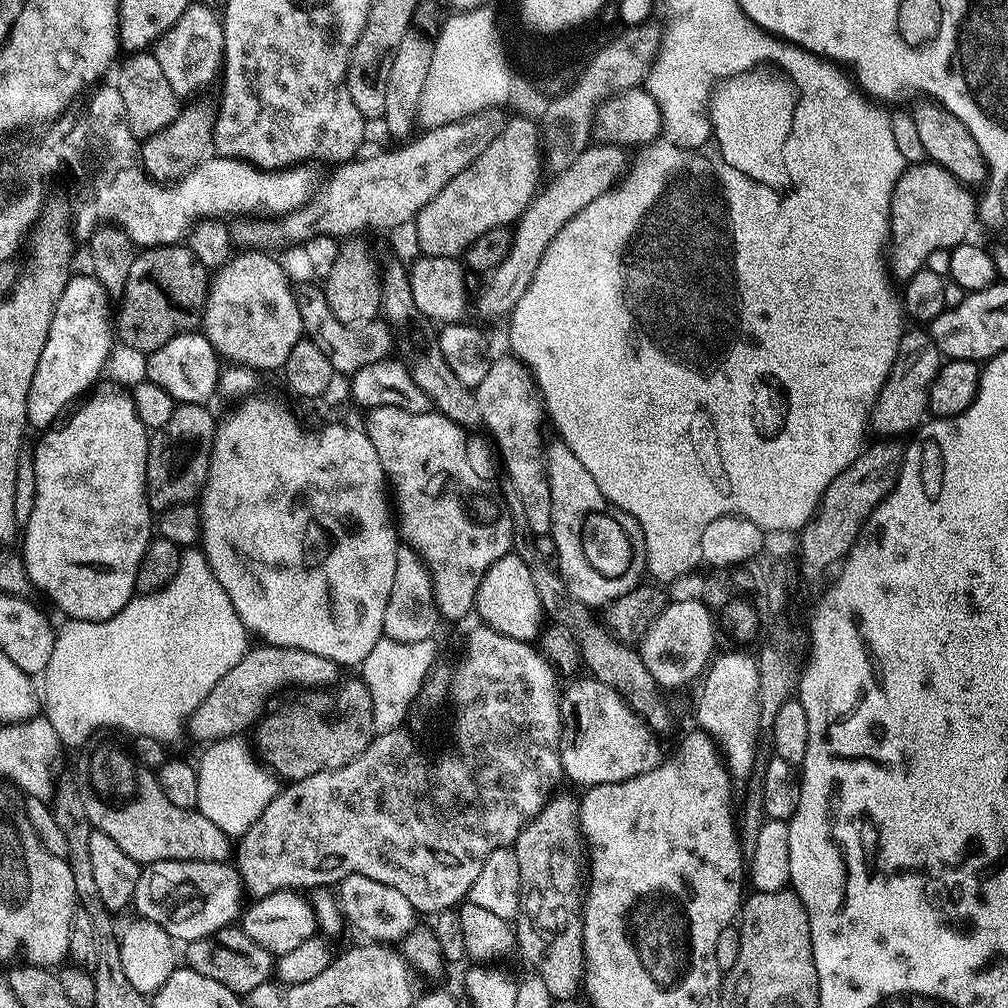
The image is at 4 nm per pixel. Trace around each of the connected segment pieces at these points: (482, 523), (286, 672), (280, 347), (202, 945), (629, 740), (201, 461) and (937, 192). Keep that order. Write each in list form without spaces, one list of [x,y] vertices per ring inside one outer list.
[[[378,406],[367,409],[366,416],[368,437],[374,442],[374,450],[378,450],[382,470],[394,497],[399,539],[420,555],[432,576],[432,602],[437,613],[443,619],[445,616],[448,620],[460,620],[475,609],[478,586],[486,570],[490,570],[498,558],[513,551],[512,513],[496,477],[498,460],[493,445],[483,435],[471,436],[467,427],[437,410],[411,412],[398,406]]]
[[[261,643],[259,647],[249,647],[245,656],[233,668],[226,670],[222,678],[218,678],[214,690],[210,690],[210,694],[202,699],[201,704],[187,718],[186,729],[194,739],[215,742],[239,737],[244,734],[240,732],[246,731],[248,727],[249,731],[265,715],[264,707],[279,692],[287,688],[324,690],[341,679],[341,669],[330,658],[286,646]]]
[[[244,250],[241,256],[233,255],[227,263],[215,269],[208,286],[208,296],[204,302],[202,317],[202,335],[214,346],[217,356],[236,366],[251,370],[258,368],[283,369],[286,358],[290,358],[290,350],[294,342],[304,336],[302,318],[298,314],[298,302],[293,285],[288,285],[288,276],[284,268],[264,250]]]
[[[229,926],[215,936],[187,941],[183,948],[182,960],[187,967],[193,968],[198,974],[206,974],[206,978],[214,978],[214,982],[222,982],[222,986],[237,994],[246,994],[254,990],[254,986],[262,986],[262,982],[272,980],[274,976],[272,953],[258,946],[258,942],[247,936],[240,926]]]
[[[585,678],[576,680],[563,689],[560,697],[560,719],[562,721],[562,743],[560,760],[563,762],[564,775],[570,781],[583,786],[593,784],[621,784],[623,780],[634,778],[654,770],[661,762],[660,744],[657,733],[639,712],[615,689],[600,680]]]
[[[177,403],[174,414],[166,418],[166,426],[155,429],[148,437],[146,458],[146,486],[148,502],[153,509],[163,510],[175,504],[190,504],[199,497],[208,477],[208,459],[212,456],[212,443],[216,437],[217,417],[212,417],[211,407],[202,404]]]
[[[925,162],[923,164],[910,164],[905,167],[904,173],[898,178],[898,182],[892,191],[892,213],[890,222],[892,230],[890,233],[890,268],[897,281],[903,282],[914,275],[919,268],[925,267],[927,259],[934,250],[949,250],[957,248],[959,244],[965,243],[976,228],[977,221],[977,197],[973,194],[965,181],[959,180],[950,174],[940,164]]]

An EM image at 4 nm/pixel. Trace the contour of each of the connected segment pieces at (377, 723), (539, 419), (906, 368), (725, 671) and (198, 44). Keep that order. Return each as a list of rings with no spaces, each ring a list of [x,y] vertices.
[[[381,638],[374,646],[374,650],[366,654],[362,665],[362,679],[370,690],[374,729],[377,733],[392,732],[405,723],[403,720],[407,718],[412,703],[418,700],[425,680],[437,663],[436,643],[435,639],[422,642],[394,642]]]
[[[507,355],[489,363],[485,378],[474,389],[477,406],[483,426],[488,427],[487,435],[494,441],[503,471],[504,468],[508,471],[508,484],[521,499],[529,526],[536,536],[547,536],[552,531],[552,495],[548,485],[544,440],[546,409],[528,365],[515,355]]]
[[[922,328],[913,329],[905,331],[901,338],[892,373],[886,378],[876,405],[872,408],[871,427],[877,428],[880,431],[877,433],[884,438],[900,438],[903,432],[915,433],[925,423],[929,415],[930,386],[944,361],[931,333]]]
[[[732,650],[725,656],[717,655],[703,673],[704,689],[700,692],[700,705],[696,720],[701,729],[711,736],[720,751],[729,777],[744,780],[756,764],[756,743],[760,740],[760,695],[758,678],[760,665],[757,657],[747,656],[747,651]]]
[[[193,2],[170,27],[164,29],[154,41],[154,55],[158,66],[162,66],[162,74],[166,74],[166,82],[170,82],[170,90],[174,90],[177,98],[184,98],[208,83],[219,71],[224,59],[224,25],[221,17],[216,16],[204,4]]]

